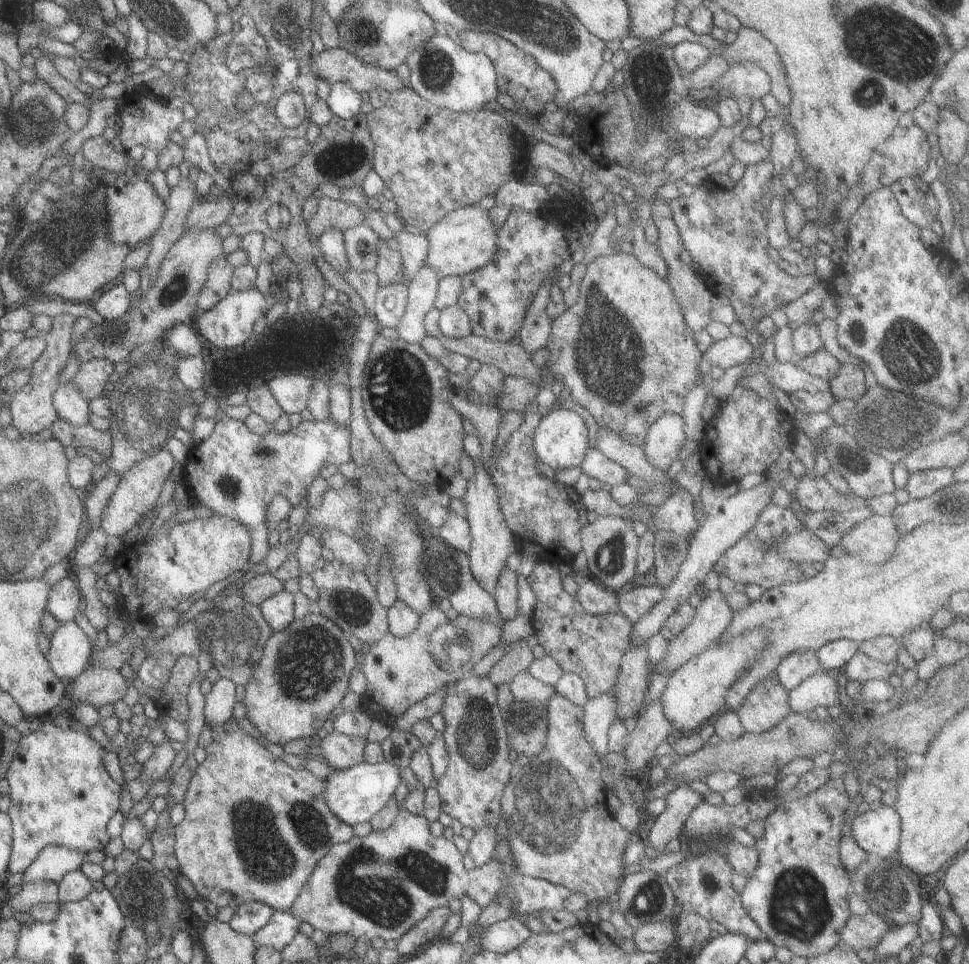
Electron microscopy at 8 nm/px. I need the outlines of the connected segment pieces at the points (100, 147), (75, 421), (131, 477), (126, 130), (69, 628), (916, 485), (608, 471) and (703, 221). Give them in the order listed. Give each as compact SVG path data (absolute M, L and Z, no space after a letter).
M103 137L81 141L79 152L92 168L99 168L111 173L122 173L128 169L125 153L114 152L111 144Z
M72 381L58 384L52 395L52 404L58 419L72 426L88 423L88 401L78 394Z
M162 447L157 454L144 457L124 474L120 475L115 491L109 498L100 521L100 528L112 540L122 538L147 512L153 509L157 496L163 494L162 488L169 476L176 470L171 454Z
M129 89L117 104L116 114L119 116L120 131L117 140L121 143L124 152L131 147L142 146L145 149L159 153L169 141L169 134L175 131L182 123L182 110L171 110L166 106L167 100L155 96L149 90Z
M74 621L61 623L43 654L57 679L69 683L89 666L92 647Z
M944 467L926 469L909 475L904 490L909 495L909 499L921 499L934 494L937 490L947 487L953 482L951 469Z
M588 447L585 450L578 467L581 469L582 474L599 480L603 485L608 484L613 487L626 480L626 473L615 462L602 456L594 448Z
M765 160L753 165L745 165L741 178L727 190L709 183L704 178L699 186L693 186L693 192L689 195L679 195L674 200L666 202L682 248L689 253L691 260L697 263L702 284L729 300L737 321L747 331L752 330L753 324L764 315L769 316L772 310L783 308L821 282L814 273L809 272L803 272L797 277L789 276L781 271L775 262L769 260L769 247L766 240L768 212L763 210L760 200L763 186L770 186L772 176L772 163L770 160Z

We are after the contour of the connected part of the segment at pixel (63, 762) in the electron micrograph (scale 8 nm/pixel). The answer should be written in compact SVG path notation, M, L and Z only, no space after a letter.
M47 721L18 741L15 756L4 775L9 800L5 814L11 828L8 875L21 873L45 846L51 844L78 849L85 854L90 850L102 851L107 844L109 838L105 825L118 810L120 787L102 766L103 748L87 735L80 730L55 727Z

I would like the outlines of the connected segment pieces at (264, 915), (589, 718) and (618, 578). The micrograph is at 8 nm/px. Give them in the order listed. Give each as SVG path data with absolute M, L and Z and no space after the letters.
M246 901L235 909L228 926L234 932L249 937L267 924L273 912L273 909L261 902Z
M612 693L589 697L582 708L582 728L585 741L595 755L602 759L607 753L606 735L611 722L616 720L616 704Z
M598 515L591 524L587 522L578 533L580 551L587 557L589 579L598 582L611 592L619 590L629 580L636 580L634 574L638 537L633 532L633 520L630 517Z

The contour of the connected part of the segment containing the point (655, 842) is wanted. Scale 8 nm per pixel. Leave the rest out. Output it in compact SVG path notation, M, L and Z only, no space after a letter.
M681 785L666 795L665 809L655 817L647 832L649 847L662 854L664 847L671 840L679 837L683 823L689 817L691 810L703 801L703 797L688 786Z

